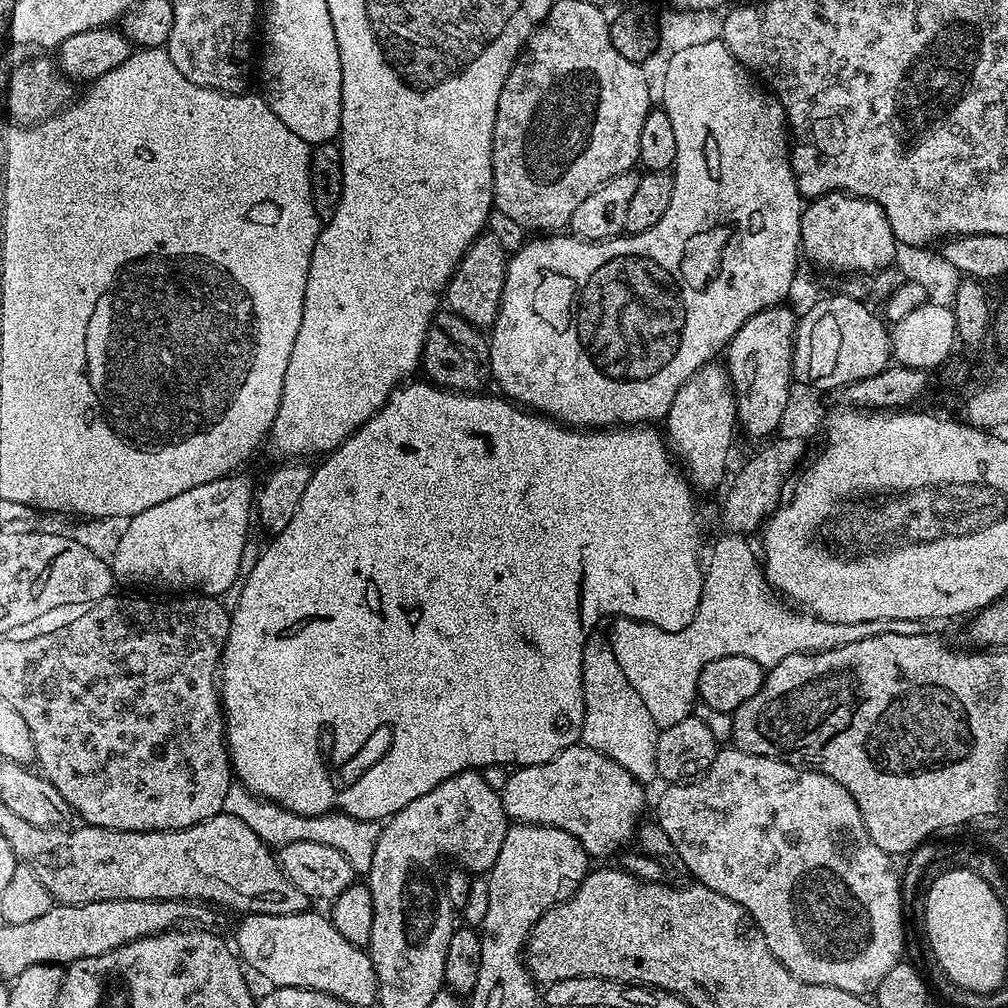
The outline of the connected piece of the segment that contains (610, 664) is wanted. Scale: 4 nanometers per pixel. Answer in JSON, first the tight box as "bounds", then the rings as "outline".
{"bounds":[580,634,658,782],"outline":[[[592,634],[584,641],[582,654],[582,698],[584,699],[584,721],[580,731],[580,740],[587,746],[598,750],[598,754],[606,754],[622,770],[630,770],[630,774],[641,782],[655,781],[656,774],[656,737],[658,729],[654,718],[650,718],[650,710],[646,710],[642,698],[638,698],[638,690],[630,686],[626,674],[622,674],[622,666],[618,666],[618,658],[614,658],[614,650],[608,645],[603,635]]]}

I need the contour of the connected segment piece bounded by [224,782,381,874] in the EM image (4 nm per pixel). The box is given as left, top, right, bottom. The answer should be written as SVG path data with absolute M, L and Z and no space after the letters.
M234 782L230 790L226 790L224 811L234 818L242 818L242 822L246 822L246 826L250 826L250 830L254 830L254 834L273 849L279 850L292 842L318 842L332 846L341 851L341 856L350 862L356 874L366 874L370 870L370 862L374 862L374 846L378 846L381 825L373 819L359 820L339 810L324 812L321 816L303 816L291 808L265 802L239 782Z

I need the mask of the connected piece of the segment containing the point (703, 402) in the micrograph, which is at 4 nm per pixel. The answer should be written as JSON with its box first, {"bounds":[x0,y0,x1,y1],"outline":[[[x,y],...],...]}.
{"bounds":[662,362,738,493],"outline":[[[720,362],[702,365],[682,385],[678,394],[674,394],[674,402],[670,402],[670,410],[662,421],[662,428],[666,433],[666,443],[671,455],[678,461],[693,489],[703,493],[702,491],[708,492],[711,488],[718,487],[728,468],[732,439],[738,433],[736,395],[732,393],[727,367]]]}

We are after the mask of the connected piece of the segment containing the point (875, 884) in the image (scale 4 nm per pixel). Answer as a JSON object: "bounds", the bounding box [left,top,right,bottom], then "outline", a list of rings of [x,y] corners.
{"bounds":[656,746,904,997],"outline":[[[724,746],[719,749],[714,762],[703,776],[691,782],[672,782],[660,796],[656,804],[656,816],[659,826],[666,830],[666,838],[674,842],[674,850],[682,858],[685,869],[692,872],[697,881],[708,885],[738,903],[748,912],[755,925],[760,928],[766,938],[766,946],[770,946],[772,956],[778,958],[794,978],[798,978],[803,984],[817,984],[818,986],[834,986],[838,990],[846,990],[855,996],[867,997],[875,993],[878,982],[886,978],[886,973],[901,963],[904,952],[904,912],[900,909],[902,901],[902,880],[892,869],[893,857],[884,853],[882,846],[874,846],[866,826],[862,822],[862,814],[850,798],[850,794],[834,778],[826,778],[826,774],[813,768],[796,768],[793,764],[787,764],[774,758],[755,756],[749,752],[743,752],[735,746]]]}

